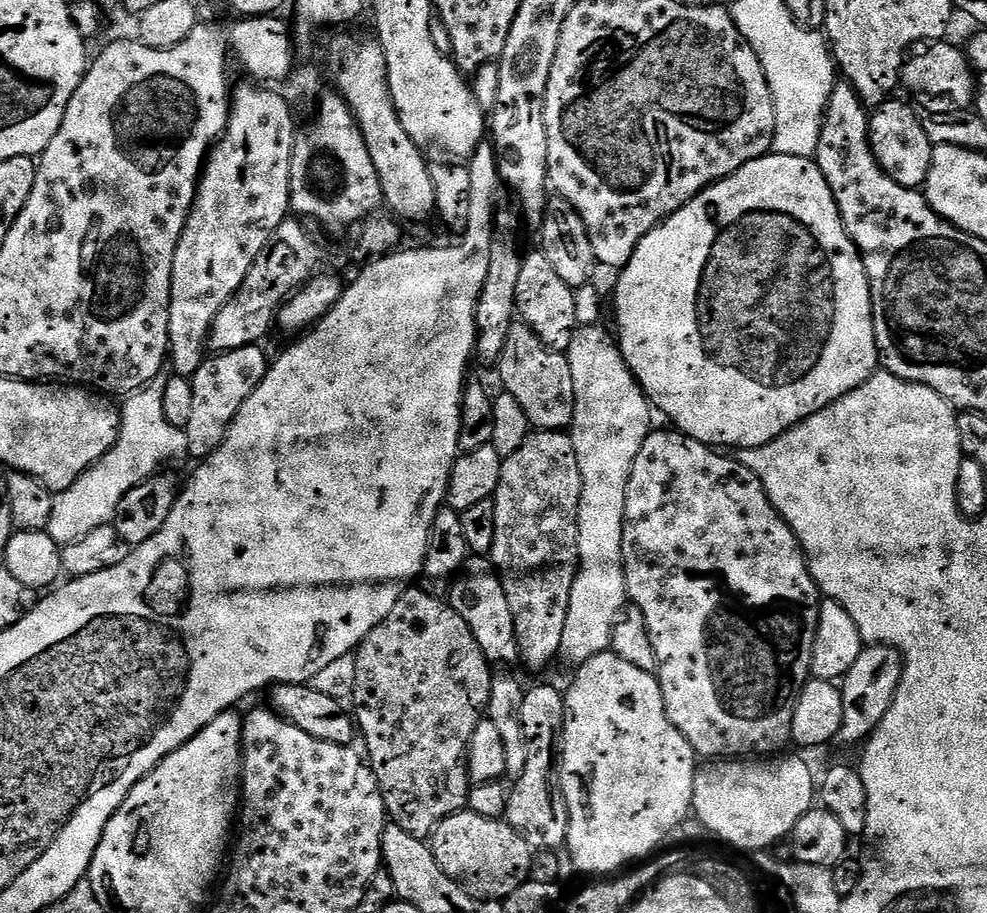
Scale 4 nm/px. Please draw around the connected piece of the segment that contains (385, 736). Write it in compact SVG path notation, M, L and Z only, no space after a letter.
M410 586L403 592L398 598L398 602L394 602L394 610L390 610L390 614L386 614L386 618L382 618L382 622L378 622L378 626L374 626L374 630L370 630L370 634L366 634L364 641L356 647L354 655L356 658L354 662L355 679L350 697L350 712L354 717L359 735L361 737L364 735L365 749L363 748L363 751L366 753L366 759L372 768L374 778L378 782L378 790L382 794L387 819L391 823L402 826L402 830L406 830L406 834L414 834L414 838L427 841L433 830L443 820L450 818L450 814L467 809L470 787L468 747L470 746L470 738L474 736L474 730L478 728L480 721L485 719L488 711L490 686L494 675L493 665L482 654L478 642L474 642L474 634L470 634L470 626L466 626L466 622L462 622L462 618L453 610L447 599L426 594L423 587L420 586Z

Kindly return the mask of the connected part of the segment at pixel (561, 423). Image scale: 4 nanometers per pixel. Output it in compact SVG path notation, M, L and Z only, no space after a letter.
M514 322L508 331L506 346L502 350L498 361L500 368L500 380L503 391L508 392L518 401L518 406L526 410L526 418L533 429L545 432L558 432L571 429L574 416L574 374L570 374L570 362L567 355L562 352L550 350L530 330L530 326L523 322Z

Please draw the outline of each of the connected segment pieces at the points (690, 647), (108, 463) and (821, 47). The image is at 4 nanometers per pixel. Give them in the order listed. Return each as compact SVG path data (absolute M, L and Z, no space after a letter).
M652 430L652 431L649 431L649 433L648 433L648 437L647 437L647 438L646 438L646 442L642 442L642 450L638 450L638 458L634 458L634 466L633 466L633 467L632 467L632 469L631 469L631 470L630 470L630 482L629 482L629 483L628 483L628 485L627 485L627 486L626 486L626 510L625 510L625 511L624 511L624 525L623 525L623 526L622 526L622 558L623 558L623 559L624 559L624 581L625 581L625 582L626 582L626 586L627 586L627 587L628 587L628 600L629 600L629 601L631 601L631 603L632 603L632 604L633 604L633 605L634 605L634 607L636 607L636 608L637 608L637 609L638 609L638 610L642 610L642 618L644 618L644 619L645 619L645 620L646 620L646 630L647 630L647 631L648 631L648 634L649 634L649 636L650 636L650 642L651 642L651 643L652 643L652 645L653 645L653 646L654 646L654 654L655 654L655 655L656 655L656 672L657 672L657 673L658 673L658 679L659 679L659 682L660 682L660 689L661 689L661 690L662 690L662 698L663 698L663 699L664 699L664 712L665 712L665 713L666 713L666 715L667 715L667 716L668 716L668 717L669 717L669 718L670 718L670 722L671 722L671 723L672 723L672 725L674 725L674 727L675 727L675 728L677 728L677 730L679 730L679 732L681 732L681 733L682 733L682 734L683 734L683 735L684 735L684 737L685 737L685 738L686 738L686 742L690 742L690 746L691 746L691 747L692 747L692 749L694 749L694 751L695 751L695 752L696 752L696 754L697 754L697 757L700 757L700 758L768 758L768 757L771 757L771 756L772 756L772 755L773 755L773 754L776 754L776 753L779 753L779 752L780 752L780 751L781 751L781 750L784 750L784 749L780 749L780 750L779 750L779 748L784 748L784 747L786 747L786 746L787 746L787 747L789 747L789 744L790 744L790 741L791 741L791 739L792 739L792 712L793 712L793 711L794 711L794 710L795 710L795 708L796 708L796 697L797 697L797 695L798 695L798 693L799 693L799 691L800 691L800 689L801 689L801 688L803 688L803 687L804 687L804 685L805 685L805 684L807 684L807 683L808 683L808 681L809 681L809 679L810 679L810 658L811 658L811 657L812 657L812 646L813 646L813 644L814 644L814 634L815 634L815 633L816 633L816 623L817 623L817 622L818 622L818 614L819 614L819 613L820 613L820 601L821 601L821 599L822 599L822 593L821 593L821 591L820 591L820 589L819 589L819 588L817 588L817 586L816 586L816 584L815 584L815 583L814 583L814 582L813 582L813 580L812 580L812 575L811 575L811 574L810 574L810 573L808 573L808 564L807 564L807 561L806 561L806 560L805 560L805 559L804 559L804 551L803 551L803 550L802 550L802 549L800 549L800 544L799 544L799 543L798 543L798 542L797 542L797 540L796 540L796 536L795 536L795 535L794 535L794 534L793 534L793 532L792 532L792 531L791 531L791 530L790 530L790 526L789 526L789 525L788 525L788 524L787 524L787 522L785 522L785 521L784 521L784 519L782 519L782 517L781 517L781 516L780 516L780 515L779 515L779 514L777 514L777 513L776 513L776 508L775 508L775 506L774 506L774 505L772 505L772 503L771 503L771 502L770 502L770 500L769 500L769 498L768 498L768 495L767 495L767 494L766 494L766 490L765 490L765 489L764 489L764 487L763 487L763 486L762 486L762 482L761 482L761 481L760 481L760 480L759 480L759 478L757 478L757 477L756 477L756 476L755 476L755 475L754 475L754 474L753 474L753 472L752 472L752 471L750 471L750 470L749 470L749 469L748 469L748 468L747 468L747 467L746 467L746 466L745 466L745 465L744 465L744 464L741 464L741 463L740 463L740 461L739 461L739 459L736 459L736 458L733 458L733 457L732 457L732 460L731 460L731 458L730 458L730 457L728 457L728 456L731 456L731 455L728 455L728 454L721 454L721 453L720 453L720 452L719 452L719 451L717 451L717 449L716 449L716 448L715 448L715 447L712 447L712 446L709 446L709 445L707 445L707 444L703 444L703 443L702 443L702 442L698 442L698 441L697 441L697 440L695 440L695 439L694 439L694 438L690 438L690 437L689 437L689 436L687 436L687 434L685 434L685 432L678 432L678 431L675 431L675 430L667 430L667 431L668 431L668 432L656 432L656 431L657 431L657 430Z
M161 374L150 381L148 387L132 393L120 408L120 433L114 446L94 466L90 466L66 490L55 493L46 531L58 545L65 546L85 538L99 527L109 526L116 519L118 502L139 484L161 471L163 464L188 456L188 443L183 431L170 422L162 411L162 394L168 376Z
M782 2L736 4L731 5L730 11L742 38L758 54L774 98L776 129L772 152L778 156L815 157L824 111L832 87L838 83L838 69L827 39L819 31L803 28Z

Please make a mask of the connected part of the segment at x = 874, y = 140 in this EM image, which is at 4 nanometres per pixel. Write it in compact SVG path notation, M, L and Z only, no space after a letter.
M890 98L871 113L868 122L868 141L874 158L891 180L907 188L920 190L928 181L934 145L926 134L923 119L918 112L916 116L910 105L896 99Z

